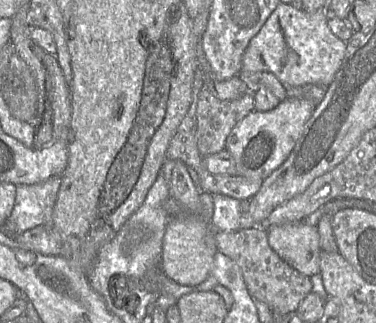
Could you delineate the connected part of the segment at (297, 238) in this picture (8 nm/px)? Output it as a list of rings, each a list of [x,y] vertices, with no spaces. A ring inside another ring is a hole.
[[[307,221],[265,227],[269,246],[294,269],[311,277],[320,273],[320,237],[317,226]]]

